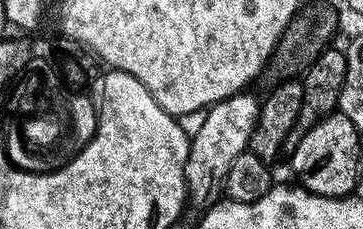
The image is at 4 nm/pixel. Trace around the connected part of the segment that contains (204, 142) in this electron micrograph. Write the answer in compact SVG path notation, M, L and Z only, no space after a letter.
M241 92L234 96L216 103L213 107L207 109L203 115L203 122L199 126L196 134L193 133L190 141L190 152L188 162L185 163L185 182L187 195L194 203L202 204L201 206L208 206L215 203L223 193L226 178L232 164L242 152L249 149L251 136L254 134L258 126L258 120L261 114L261 101L256 100L250 92Z

